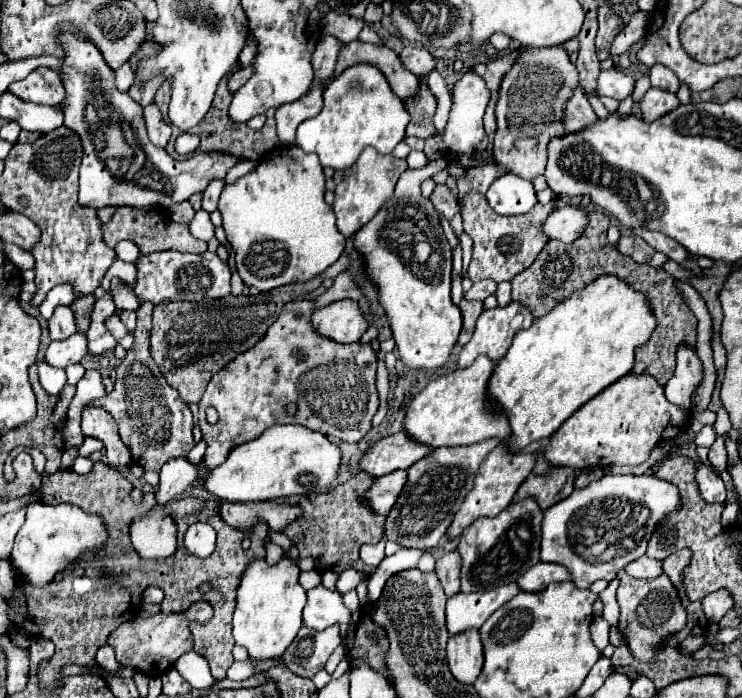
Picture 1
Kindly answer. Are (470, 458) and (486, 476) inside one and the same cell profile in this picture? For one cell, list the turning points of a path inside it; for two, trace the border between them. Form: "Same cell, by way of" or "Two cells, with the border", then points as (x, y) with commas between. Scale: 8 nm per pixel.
Two cells, with the border (444, 538), (447, 529), (451, 526), (455, 513), (463, 504), (467, 493), (473, 488), (475, 475), (483, 459), (502, 442)

